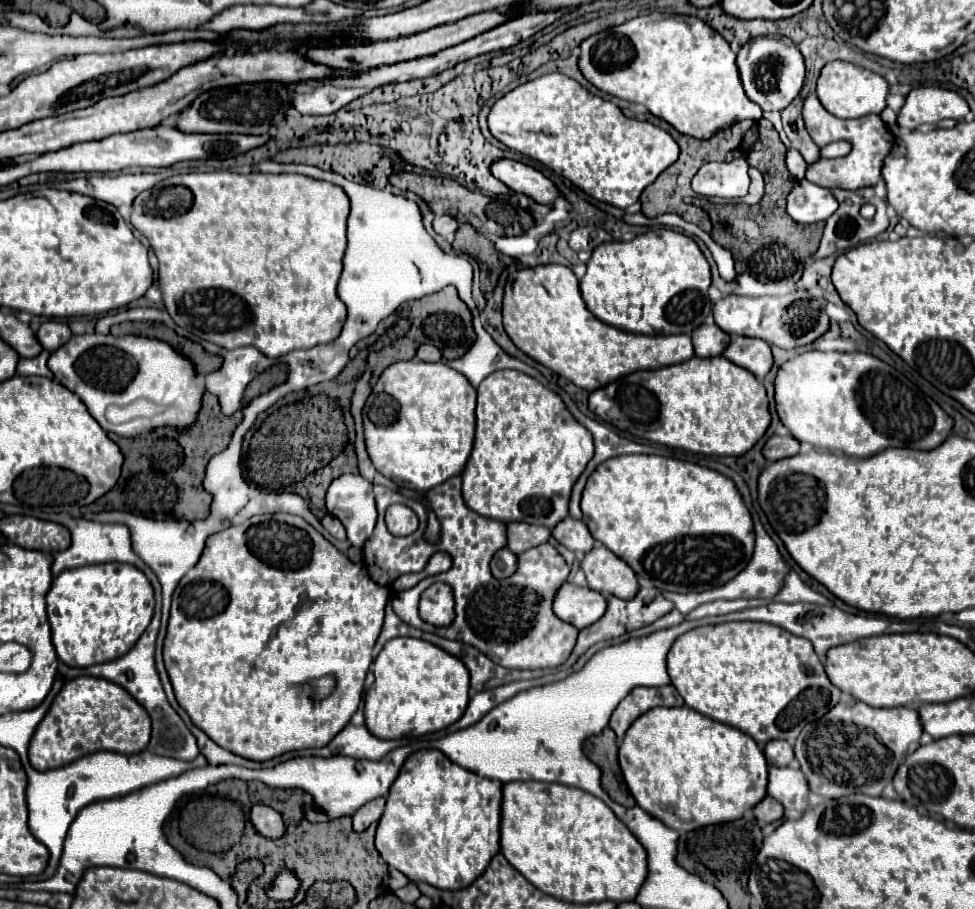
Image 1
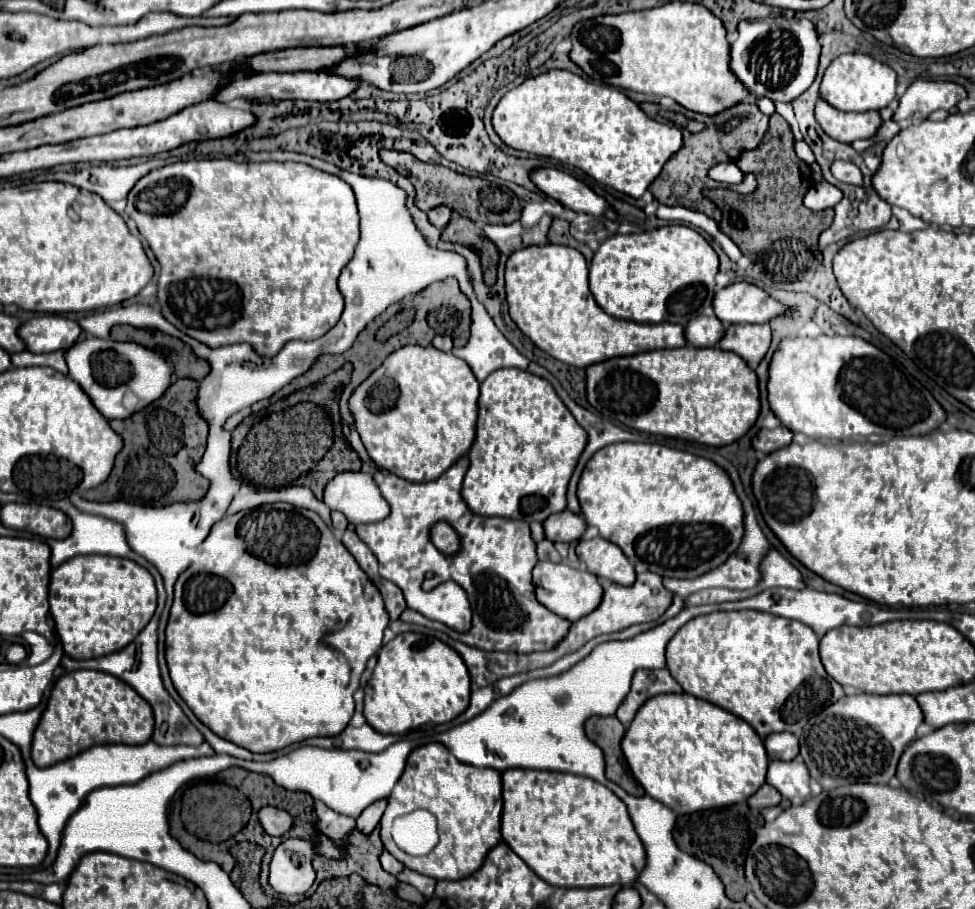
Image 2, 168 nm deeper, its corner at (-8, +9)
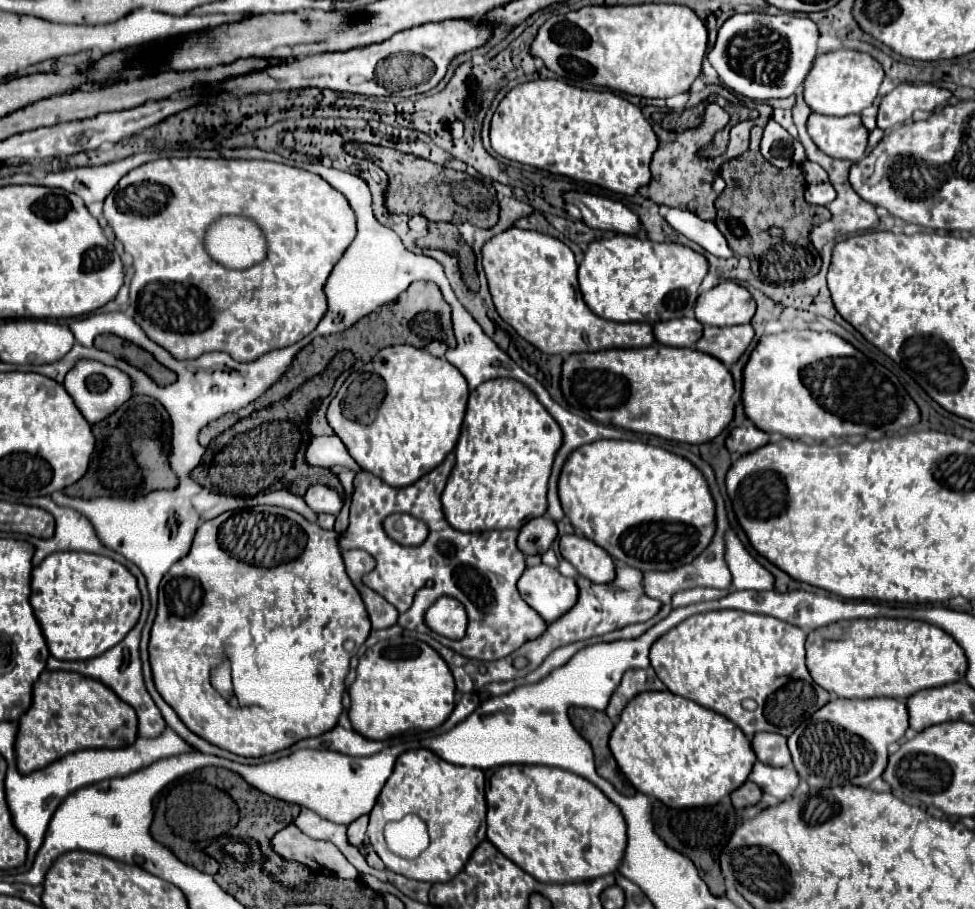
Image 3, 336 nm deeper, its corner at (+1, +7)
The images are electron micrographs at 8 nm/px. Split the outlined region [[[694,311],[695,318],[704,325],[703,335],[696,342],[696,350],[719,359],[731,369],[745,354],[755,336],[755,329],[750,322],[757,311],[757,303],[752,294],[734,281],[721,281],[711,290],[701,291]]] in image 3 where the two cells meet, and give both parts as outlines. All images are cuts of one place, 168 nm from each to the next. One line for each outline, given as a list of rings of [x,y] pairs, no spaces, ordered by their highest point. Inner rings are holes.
[[[721,281],[711,290],[701,291],[694,311],[695,318],[706,326],[744,325],[753,319],[757,303],[743,285]]]
[[[751,323],[724,327],[704,325],[703,335],[696,342],[696,350],[719,359],[731,369],[749,348],[753,336],[755,329]]]

